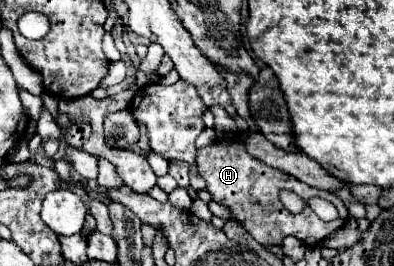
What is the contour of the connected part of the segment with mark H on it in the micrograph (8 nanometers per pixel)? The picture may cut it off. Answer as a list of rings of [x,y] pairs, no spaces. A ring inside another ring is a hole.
[[[240,136],[218,138],[210,146],[200,148],[198,156],[196,156],[196,166],[198,166],[198,172],[202,174],[202,178],[206,180],[206,190],[212,194],[212,198],[216,202],[228,206],[230,212],[232,212],[232,218],[238,220],[252,234],[252,238],[256,242],[260,242],[260,244],[280,246],[286,236],[296,236],[304,244],[316,246],[316,244],[320,244],[322,238],[326,238],[328,234],[332,234],[338,228],[342,228],[346,224],[348,216],[350,216],[348,208],[344,206],[344,202],[334,192],[324,192],[324,190],[316,190],[312,186],[306,186],[304,182],[298,182],[296,178],[288,176],[286,172],[274,170],[268,164],[264,164],[262,160],[250,156],[246,146],[242,144]],[[280,188],[292,190],[304,200],[308,200],[312,196],[320,196],[324,200],[334,202],[334,206],[340,210],[338,220],[324,222],[308,206],[300,214],[288,212],[282,206],[282,202],[278,200],[278,190]]]

